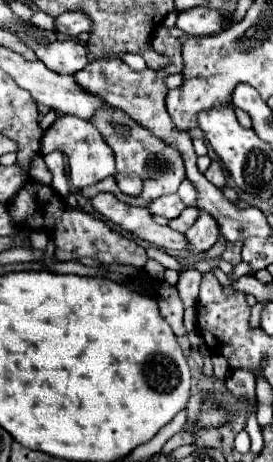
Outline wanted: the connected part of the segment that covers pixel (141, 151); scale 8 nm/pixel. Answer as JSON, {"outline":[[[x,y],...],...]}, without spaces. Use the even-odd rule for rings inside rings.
{"outline":[[[105,103],[101,109],[97,109],[95,115],[93,115],[93,119],[89,119],[89,123],[93,123],[93,125],[99,129],[99,133],[101,133],[103,139],[105,139],[105,143],[113,149],[115,161],[117,161],[117,171],[121,171],[121,173],[137,173],[137,175],[143,179],[143,191],[141,191],[141,195],[137,195],[137,197],[129,197],[129,195],[125,195],[125,193],[119,189],[115,177],[107,177],[107,179],[103,179],[99,185],[93,185],[93,187],[89,187],[89,189],[83,189],[83,195],[85,195],[85,197],[95,197],[99,191],[109,191],[109,193],[117,195],[121,201],[129,203],[129,205],[145,207],[151,199],[157,199],[157,197],[161,197],[161,195],[169,195],[169,193],[175,193],[175,191],[177,191],[179,183],[185,179],[185,163],[183,163],[181,153],[179,153],[175,147],[171,147],[169,143],[161,141],[161,139],[155,137],[149,129],[145,129],[141,123],[133,121],[123,109],[113,107],[113,105],[109,105],[109,103]],[[113,123],[129,125],[129,127],[131,127],[129,137],[127,137],[127,139],[125,139],[125,137],[119,137],[119,135],[113,131]]]}

